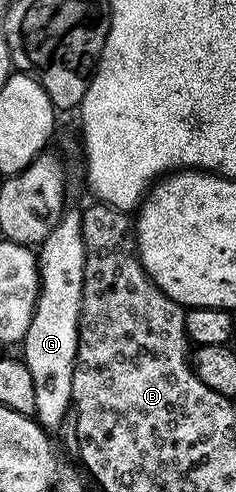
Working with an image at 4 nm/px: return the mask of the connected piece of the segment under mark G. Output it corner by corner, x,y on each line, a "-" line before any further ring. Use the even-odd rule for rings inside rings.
70,214
63,215
61,221
48,234
48,238
42,241
36,252
38,258
38,266
40,269
40,283
38,286
38,301
34,303
34,317
30,319
30,325
26,331
26,339
21,341
21,355
24,357
24,362
28,366
28,370
32,374
32,382
36,386
36,410
34,416
39,424
47,430
58,428
62,424
62,419
66,416
66,411
71,411
72,408
72,378
74,377
74,360
78,356
78,321
82,318
82,283
84,282
84,268
86,266
86,248
82,242
82,226
77,219
74,220

